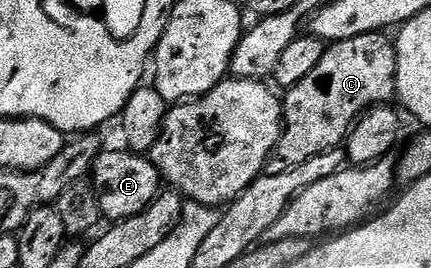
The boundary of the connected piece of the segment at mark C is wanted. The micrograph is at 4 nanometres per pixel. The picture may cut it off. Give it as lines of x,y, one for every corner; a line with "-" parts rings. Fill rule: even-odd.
379,31
333,42
324,51
324,59
320,59
320,64
305,79
300,79
300,83
296,83
296,87
285,90
282,101
284,126
282,138
278,140
277,159
267,161
266,173
287,173
289,169
300,163
308,163
308,159
312,159
316,155
339,148
349,137
355,121
363,113
371,107
382,107
395,100
398,92
396,87
396,50
394,50
394,41
386,37
389,36
385,32

